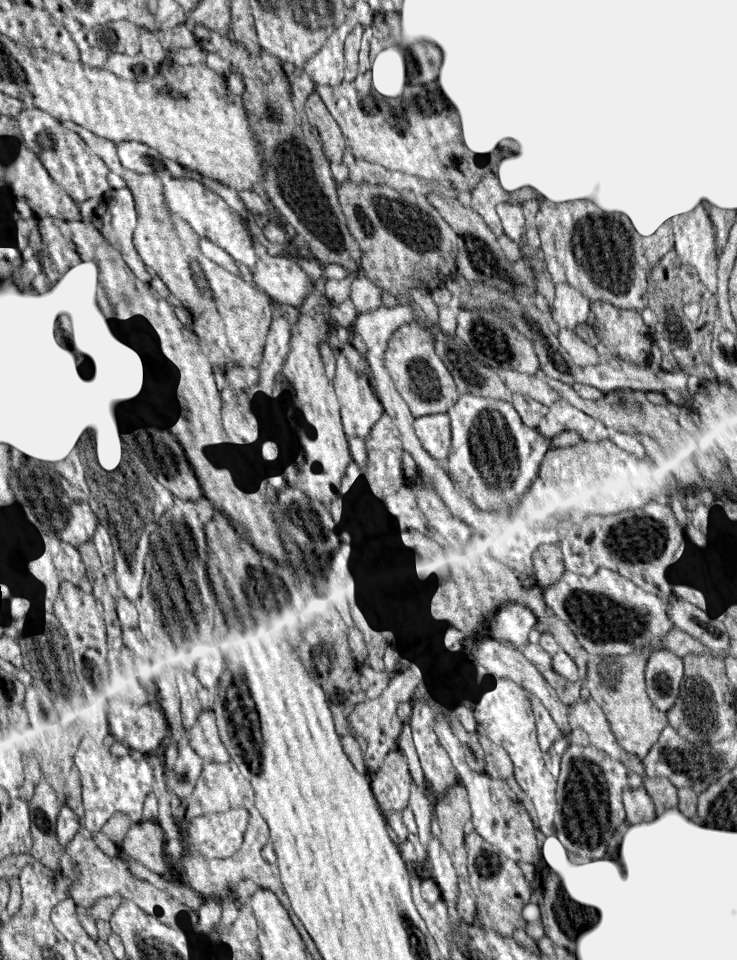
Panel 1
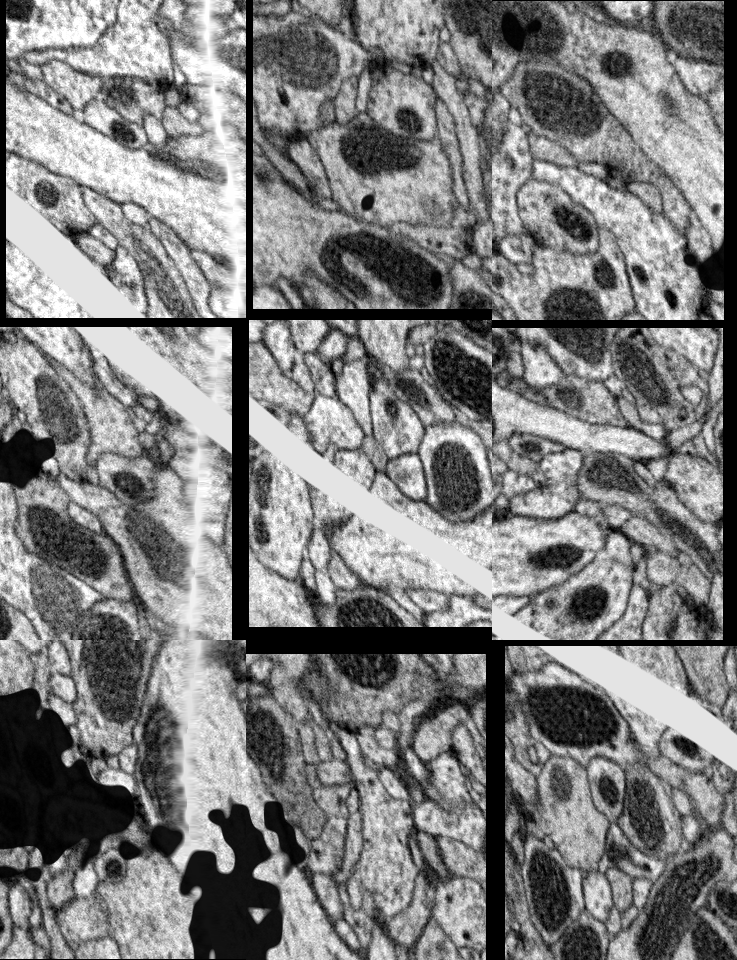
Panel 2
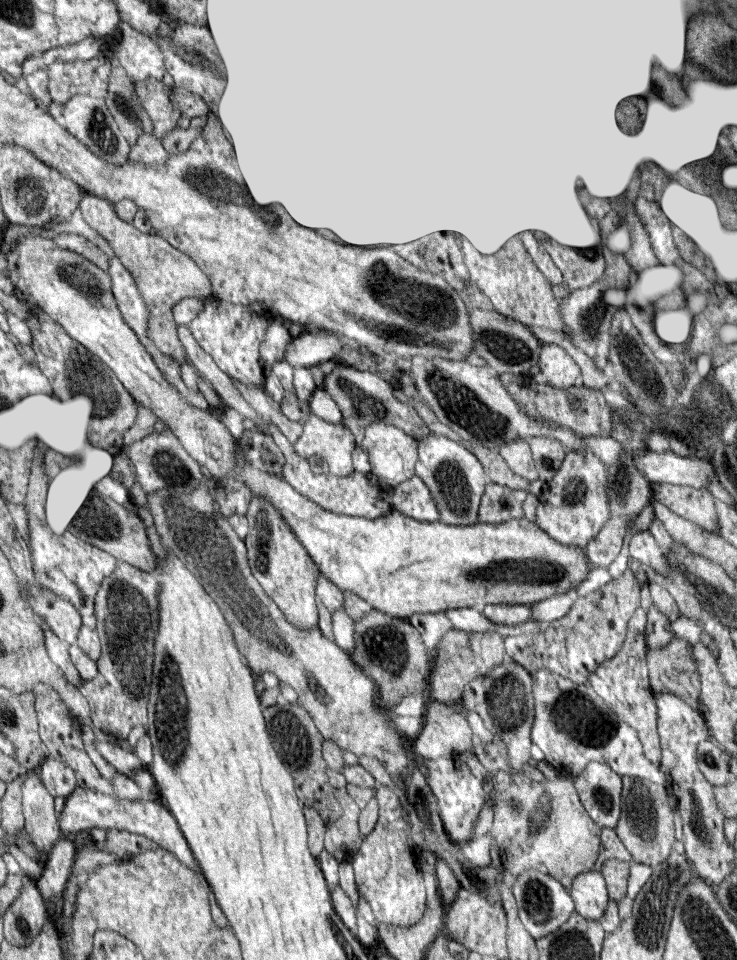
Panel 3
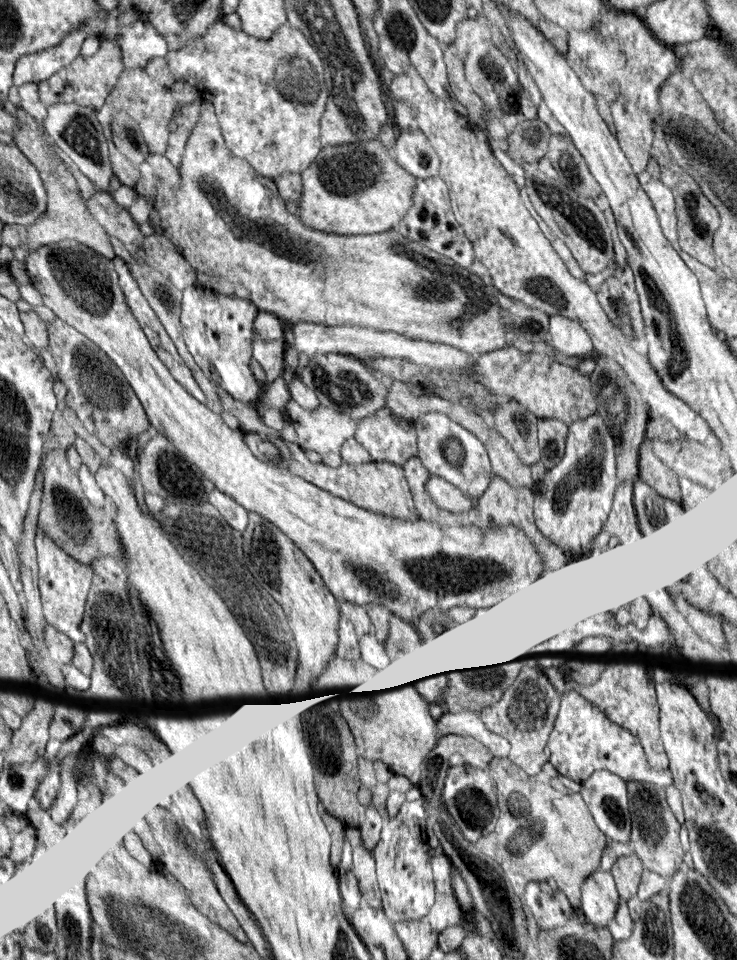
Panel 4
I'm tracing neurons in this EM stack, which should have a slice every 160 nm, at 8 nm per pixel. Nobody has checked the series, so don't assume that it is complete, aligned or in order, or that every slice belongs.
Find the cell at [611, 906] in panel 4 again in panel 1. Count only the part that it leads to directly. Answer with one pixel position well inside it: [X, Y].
[640, 812]

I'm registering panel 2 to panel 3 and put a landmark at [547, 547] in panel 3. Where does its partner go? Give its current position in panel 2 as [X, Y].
[536, 537]

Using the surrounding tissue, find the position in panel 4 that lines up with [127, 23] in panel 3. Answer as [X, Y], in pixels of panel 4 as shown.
[111, 27]

